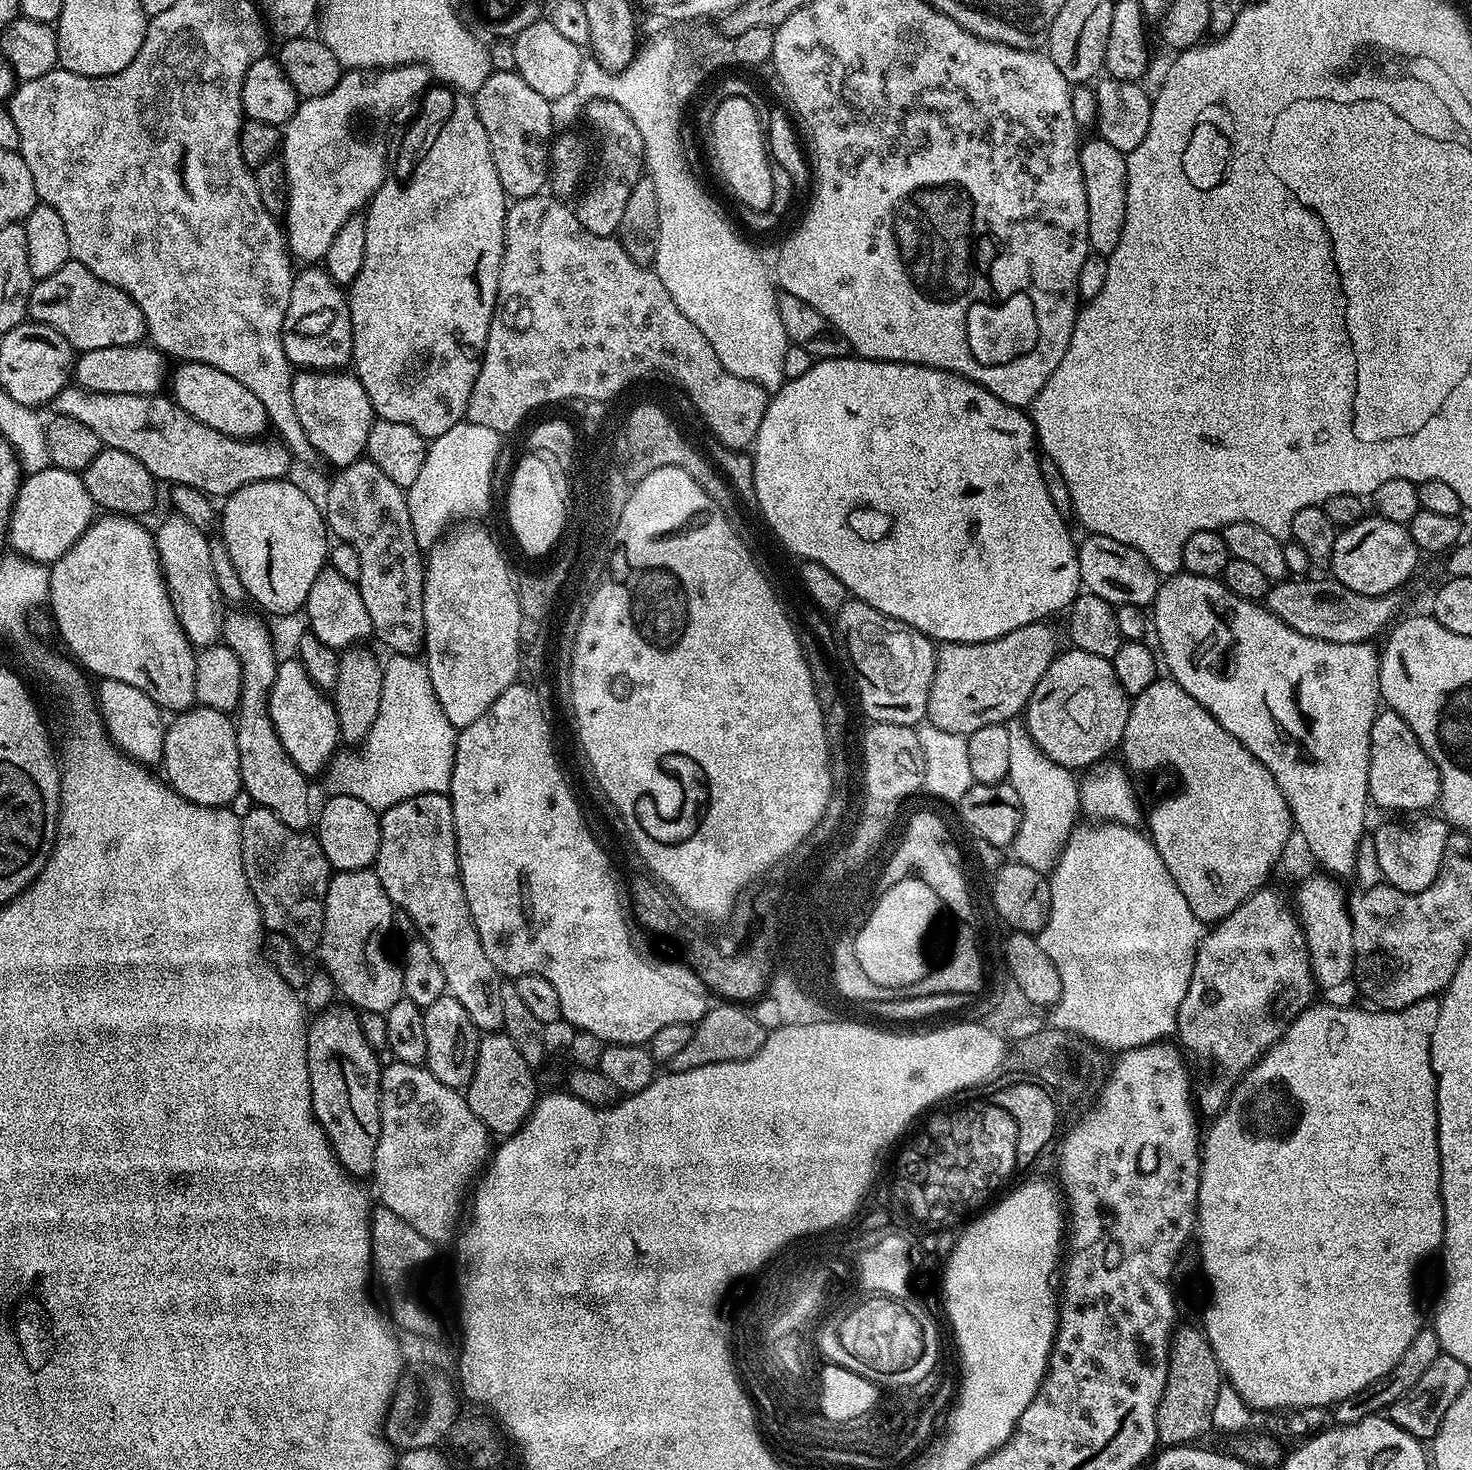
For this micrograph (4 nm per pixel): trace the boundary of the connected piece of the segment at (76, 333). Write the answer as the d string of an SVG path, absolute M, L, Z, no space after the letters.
M71 258L64 263L62 270L33 283L28 315L35 323L45 324L58 330L58 334L62 334L62 338L66 338L77 353L102 350L106 346L138 344L146 336L142 310L138 310L136 303L118 286L110 286L110 282L102 282L93 272L86 270L82 262Z

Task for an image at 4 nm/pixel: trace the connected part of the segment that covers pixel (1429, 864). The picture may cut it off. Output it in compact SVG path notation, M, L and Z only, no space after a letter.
M1420 814L1415 818L1392 818L1389 824L1380 824L1371 833L1377 851L1383 879L1403 892L1421 892L1438 878L1442 858L1446 854L1446 842L1450 835L1447 820L1436 814Z

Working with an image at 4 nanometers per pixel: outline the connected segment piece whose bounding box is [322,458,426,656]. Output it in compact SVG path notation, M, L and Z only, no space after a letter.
M361 458L350 466L337 471L329 483L329 490L322 504L325 524L329 533L341 543L348 544L358 551L361 559L361 573L357 588L370 616L372 633L395 655L417 655L424 645L425 619L424 602L424 569L426 567L422 550L417 546L416 535L410 518L407 495L405 491L391 481L376 463Z

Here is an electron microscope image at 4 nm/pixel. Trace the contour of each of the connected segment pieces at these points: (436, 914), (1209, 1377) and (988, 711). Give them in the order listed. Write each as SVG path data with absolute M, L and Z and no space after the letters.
M445 793L418 794L414 798L406 798L406 802L398 802L398 806L390 806L382 813L380 816L380 845L378 846L374 871L378 879L382 882L386 894L392 899L393 905L395 905L396 908L406 910L406 914L410 914L419 939L424 940L426 946L430 946L430 950L434 950L434 958L438 958L438 966L442 966L442 978L444 979L447 995L453 996L458 1002L462 1002L462 1007L466 1009L466 1014L470 1014L470 1022L474 1022L474 1026L481 1033L487 1034L489 1032L501 1031L501 1029L503 1029L503 1014L502 997L499 994L499 990L502 977L500 973L496 971L494 962L490 962L490 958L486 958L486 950L482 950L482 942L478 938L478 930L472 924L472 915L468 909L464 887L460 881L460 863L458 862L458 854L456 853L456 827L454 826L452 802Z
M1177 1327L1172 1334L1172 1346L1168 1349L1166 1386L1156 1411L1156 1438L1161 1445L1192 1444L1199 1436L1213 1431L1214 1402L1222 1385L1220 1363L1214 1358L1214 1350L1199 1327Z
M1041 622L1010 630L997 640L974 642L973 644L945 644L936 648L936 669L930 686L927 719L934 727L967 737L974 730L991 724L1007 725L1015 721L1025 711L1034 688L1045 674L1058 653L1056 632L1051 623Z

